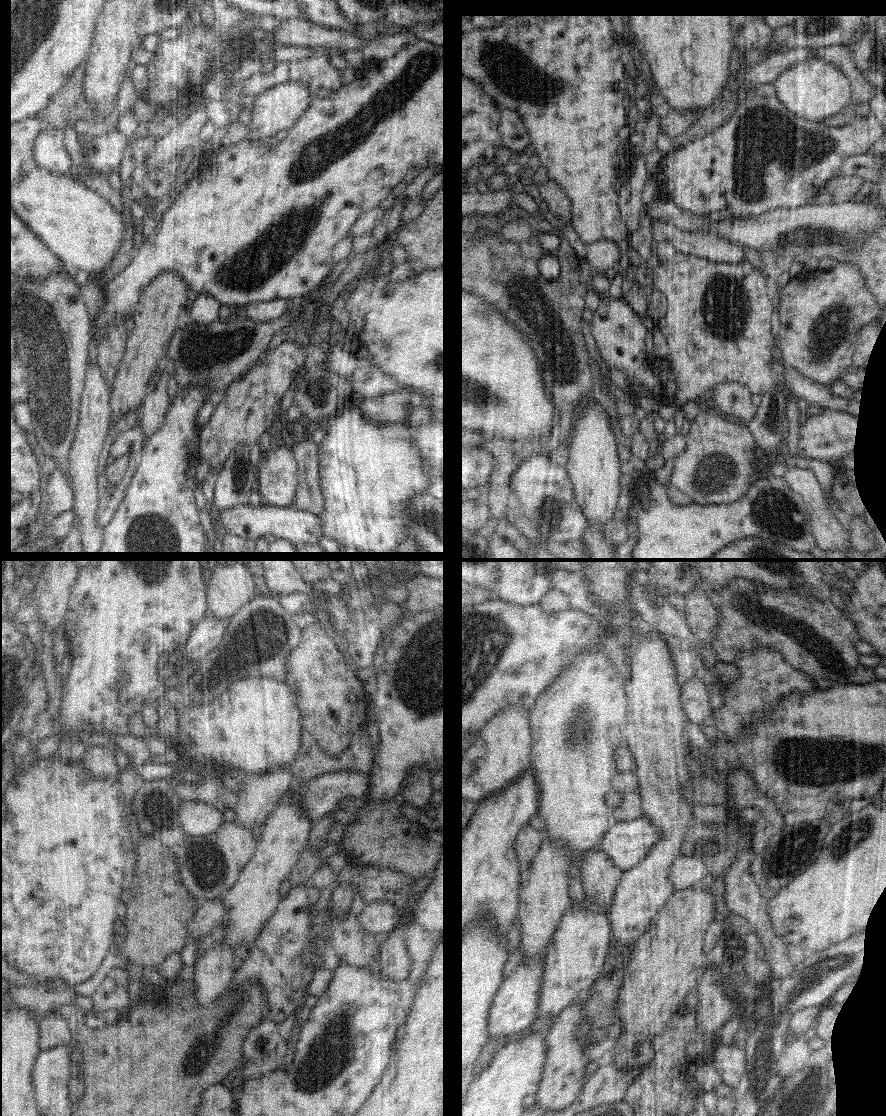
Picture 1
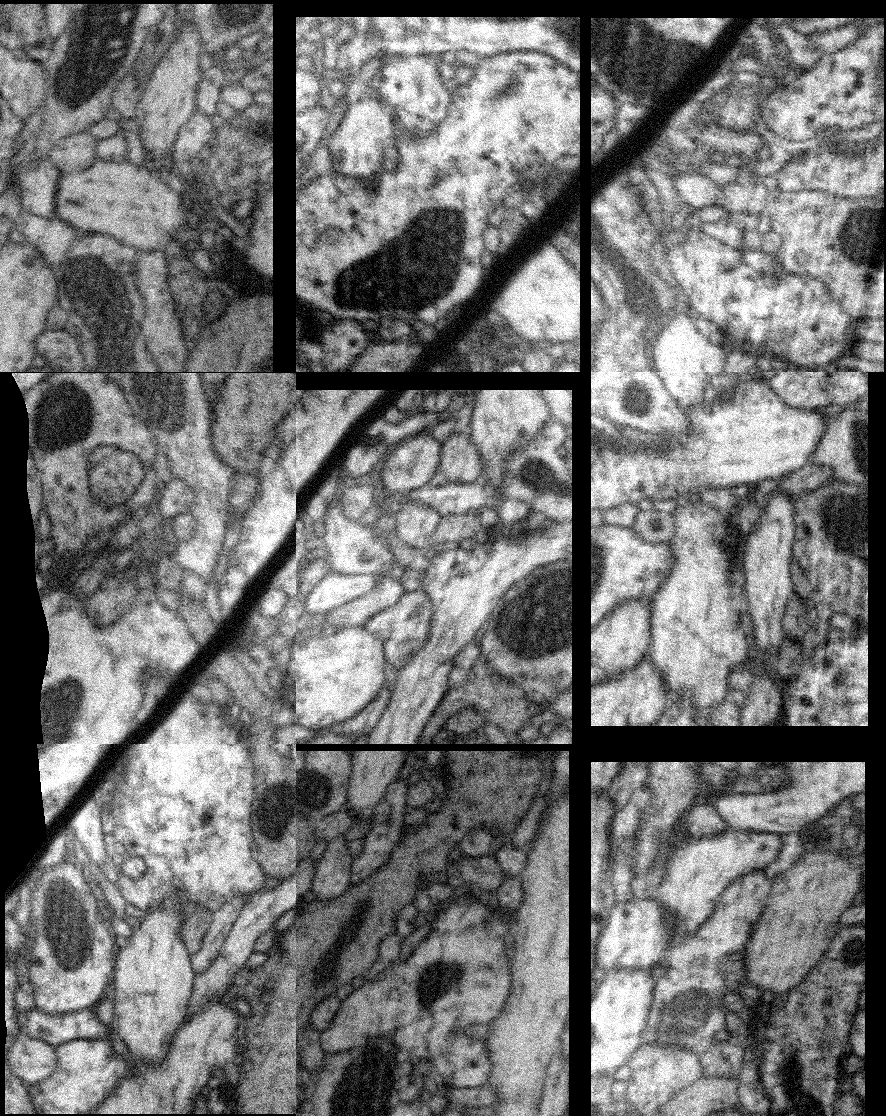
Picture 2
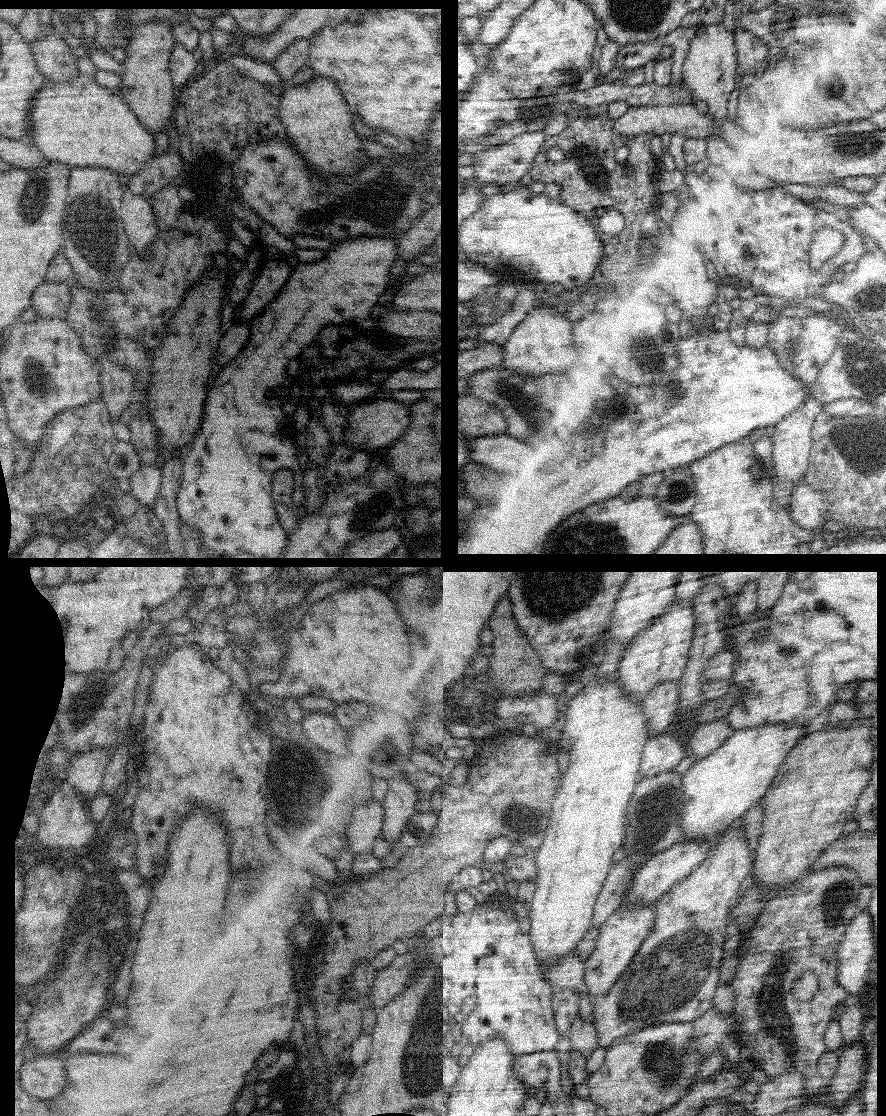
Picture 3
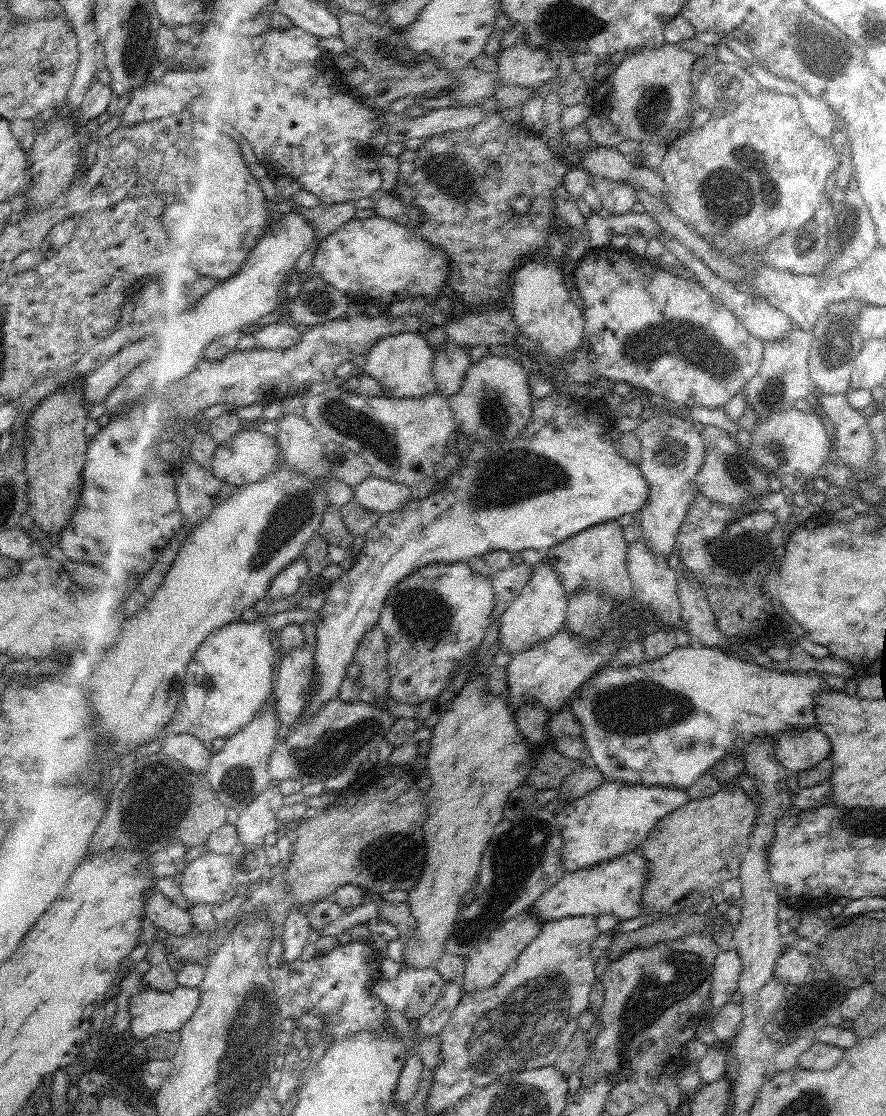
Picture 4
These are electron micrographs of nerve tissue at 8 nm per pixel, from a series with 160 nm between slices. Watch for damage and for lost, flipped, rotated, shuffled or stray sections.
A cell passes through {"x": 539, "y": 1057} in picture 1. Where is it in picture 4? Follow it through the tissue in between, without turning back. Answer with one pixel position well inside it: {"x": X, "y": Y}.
{"x": 484, "y": 965}

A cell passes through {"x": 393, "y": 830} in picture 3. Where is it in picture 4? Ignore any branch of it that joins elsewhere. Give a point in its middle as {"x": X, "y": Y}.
{"x": 259, "y": 818}

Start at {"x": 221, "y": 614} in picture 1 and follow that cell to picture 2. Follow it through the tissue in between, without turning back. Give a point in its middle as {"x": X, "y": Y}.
{"x": 351, "y": 553}

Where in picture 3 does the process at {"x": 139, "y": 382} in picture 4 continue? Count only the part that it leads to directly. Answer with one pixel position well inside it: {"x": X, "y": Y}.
{"x": 230, "y": 346}

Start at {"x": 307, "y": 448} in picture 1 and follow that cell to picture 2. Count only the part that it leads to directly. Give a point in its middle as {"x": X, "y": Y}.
{"x": 459, "y": 459}

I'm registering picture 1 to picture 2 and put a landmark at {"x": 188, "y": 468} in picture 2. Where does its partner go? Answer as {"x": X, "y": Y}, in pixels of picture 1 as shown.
{"x": 70, "y": 484}

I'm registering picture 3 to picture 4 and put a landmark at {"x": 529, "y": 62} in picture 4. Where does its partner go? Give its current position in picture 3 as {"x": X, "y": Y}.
{"x": 620, "y": 37}

